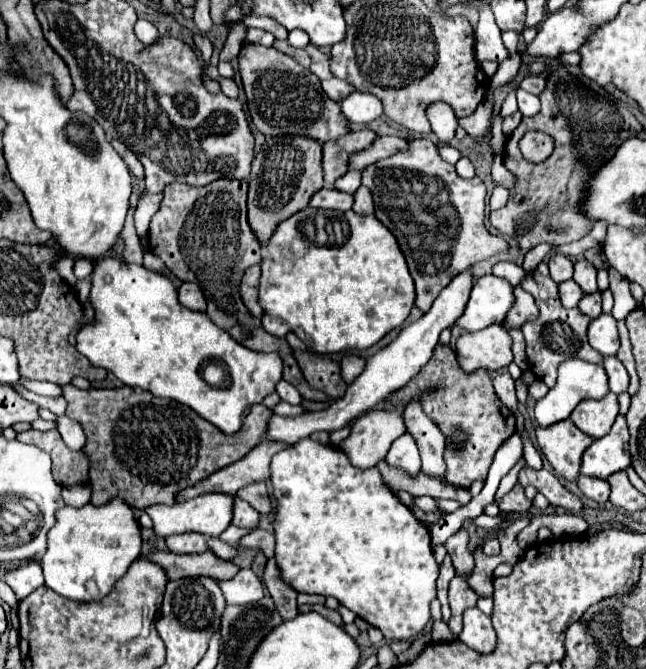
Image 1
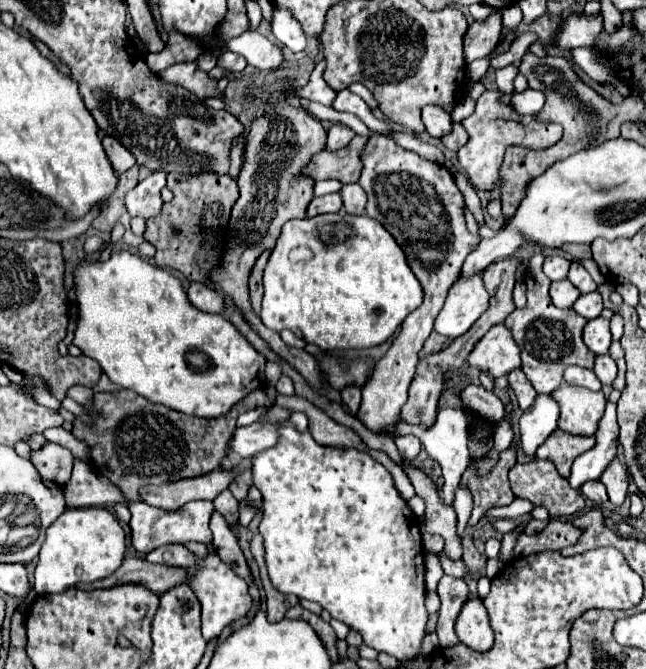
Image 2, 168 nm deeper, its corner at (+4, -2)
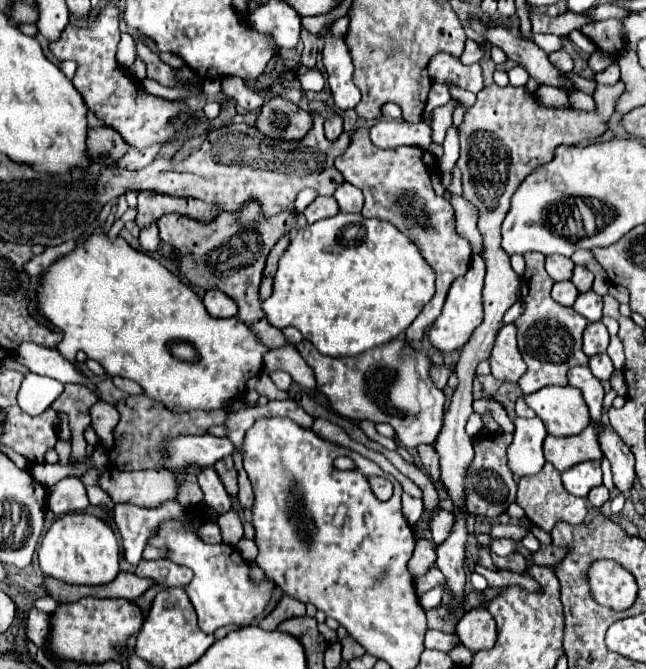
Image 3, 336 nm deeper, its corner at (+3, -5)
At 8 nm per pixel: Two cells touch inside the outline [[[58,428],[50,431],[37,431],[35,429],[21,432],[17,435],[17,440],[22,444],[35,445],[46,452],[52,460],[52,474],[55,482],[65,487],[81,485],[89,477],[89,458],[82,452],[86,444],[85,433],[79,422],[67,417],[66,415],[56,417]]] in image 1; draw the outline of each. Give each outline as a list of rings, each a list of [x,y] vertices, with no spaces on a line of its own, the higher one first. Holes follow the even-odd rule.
[[[66,415],[56,417],[56,421],[58,424],[56,430],[58,430],[66,446],[74,451],[82,451],[86,444],[86,437],[81,424]]]
[[[30,429],[16,435],[22,444],[35,445],[51,457],[53,477],[62,488],[81,485],[88,479],[89,458],[84,452],[66,446],[58,430]]]

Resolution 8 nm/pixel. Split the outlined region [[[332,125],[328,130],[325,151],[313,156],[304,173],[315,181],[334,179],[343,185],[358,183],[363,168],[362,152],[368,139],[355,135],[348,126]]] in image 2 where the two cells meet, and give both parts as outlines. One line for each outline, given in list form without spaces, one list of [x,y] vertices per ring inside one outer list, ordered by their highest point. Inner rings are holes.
[[[333,123],[332,125],[326,138],[326,149],[335,152],[347,147],[351,140],[355,138],[355,132],[353,132],[352,128],[342,124]]]
[[[355,135],[351,143],[342,150],[331,152],[325,149],[325,151],[321,151],[319,154],[313,156],[308,166],[304,169],[304,173],[308,173],[315,181],[334,179],[341,181],[343,185],[358,183],[363,168],[362,152],[365,151],[367,142],[368,139],[365,139],[363,136]]]

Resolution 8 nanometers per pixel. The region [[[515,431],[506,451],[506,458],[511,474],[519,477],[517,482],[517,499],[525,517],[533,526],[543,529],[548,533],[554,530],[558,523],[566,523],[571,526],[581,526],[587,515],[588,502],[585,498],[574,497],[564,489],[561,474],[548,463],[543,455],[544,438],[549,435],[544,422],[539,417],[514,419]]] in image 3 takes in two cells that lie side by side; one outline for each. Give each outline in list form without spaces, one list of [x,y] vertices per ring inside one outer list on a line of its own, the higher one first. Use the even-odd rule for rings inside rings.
[[[539,417],[514,419],[515,431],[506,451],[511,474],[531,477],[542,471],[547,462],[543,455],[544,438],[549,435]]]
[[[546,462],[540,473],[531,477],[520,478],[517,482],[517,499],[525,517],[531,521],[533,526],[543,529],[548,533],[554,530],[558,523],[566,523],[571,526],[581,526],[587,515],[588,502],[585,498],[574,497],[564,489],[561,474],[554,465]]]

